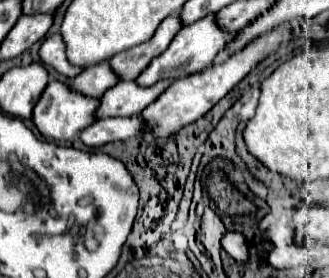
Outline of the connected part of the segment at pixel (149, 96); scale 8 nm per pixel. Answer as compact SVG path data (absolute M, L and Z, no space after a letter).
M161 80L149 88L139 86L137 82L121 82L115 84L115 88L109 88L99 98L99 108L95 112L95 118L107 118L107 116L133 116L139 114L143 108L147 108L151 102L157 100L157 96L171 84L171 80Z

